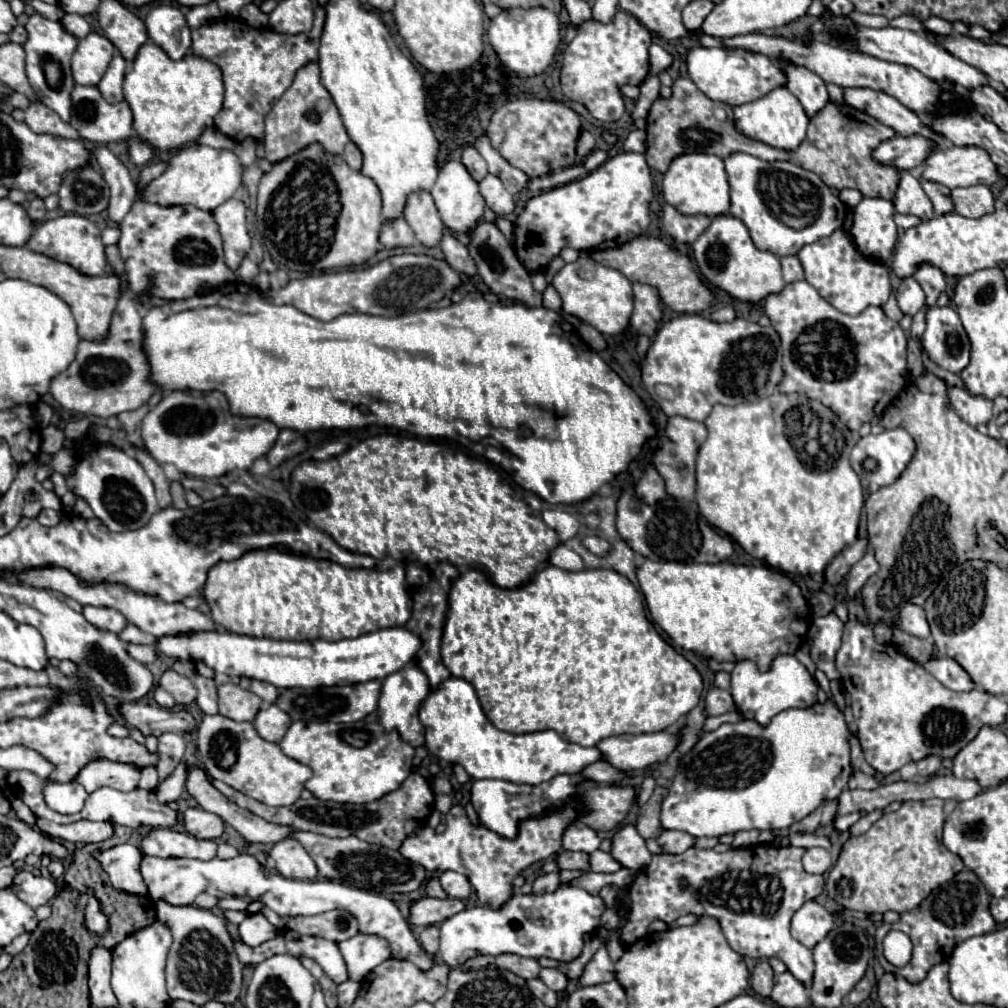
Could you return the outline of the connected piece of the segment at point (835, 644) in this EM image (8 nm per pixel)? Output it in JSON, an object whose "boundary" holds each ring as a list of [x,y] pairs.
{"boundary":[[[828,613],[820,619],[814,619],[810,625],[810,657],[818,669],[822,669],[830,681],[840,679],[840,673],[834,665],[834,655],[840,647],[844,623],[836,613]]]}

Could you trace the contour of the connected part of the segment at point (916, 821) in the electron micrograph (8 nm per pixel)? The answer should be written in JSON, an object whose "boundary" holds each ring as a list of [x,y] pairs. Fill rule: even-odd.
{"boundary":[[[926,799],[926,801],[904,801],[902,807],[894,813],[882,815],[866,833],[852,835],[840,851],[836,867],[840,871],[840,881],[836,885],[836,903],[862,911],[862,913],[906,913],[920,905],[932,889],[950,881],[960,871],[960,857],[950,853],[942,845],[942,827],[944,827],[944,801],[942,799]]]}

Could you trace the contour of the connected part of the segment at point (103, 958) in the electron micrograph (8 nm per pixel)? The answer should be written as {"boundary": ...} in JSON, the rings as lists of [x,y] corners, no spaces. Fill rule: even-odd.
{"boundary":[[[94,947],[88,963],[88,977],[90,977],[88,985],[90,997],[98,997],[98,1001],[92,999],[92,1003],[98,1007],[118,1007],[118,1001],[110,989],[110,965],[112,965],[110,951]]]}

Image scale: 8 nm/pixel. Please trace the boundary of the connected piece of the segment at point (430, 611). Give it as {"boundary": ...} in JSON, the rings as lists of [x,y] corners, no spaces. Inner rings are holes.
{"boundary":[[[440,563],[440,583],[438,585],[428,585],[428,587],[418,587],[412,593],[412,601],[414,601],[412,617],[404,625],[408,631],[416,633],[422,639],[422,647],[416,653],[416,663],[428,675],[432,689],[436,689],[440,683],[450,679],[450,671],[444,667],[442,657],[440,657],[440,641],[442,641],[442,627],[446,623],[446,591],[450,591],[450,583],[454,579],[458,579],[458,575],[460,573],[458,573],[458,569],[454,565]]]}

